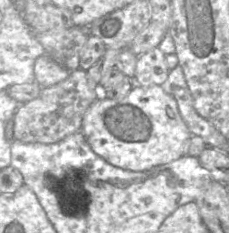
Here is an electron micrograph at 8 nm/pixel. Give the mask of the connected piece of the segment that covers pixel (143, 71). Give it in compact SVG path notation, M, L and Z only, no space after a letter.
M154 48L138 56L133 80L142 87L152 85L165 87L169 71L166 55L158 48Z

